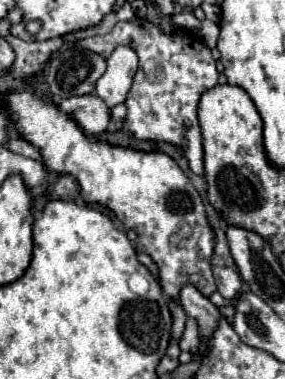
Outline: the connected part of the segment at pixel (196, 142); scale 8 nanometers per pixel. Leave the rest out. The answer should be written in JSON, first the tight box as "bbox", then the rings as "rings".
{"bbox":[78,21,218,175],"rings":[[[144,21],[144,29],[134,23],[116,23],[114,29],[106,35],[94,35],[78,41],[78,47],[90,49],[108,57],[116,45],[132,45],[140,57],[140,67],[134,75],[132,89],[126,99],[128,115],[124,119],[124,127],[136,139],[150,141],[168,141],[178,147],[184,147],[188,155],[188,165],[196,175],[204,173],[202,157],[202,135],[198,125],[198,101],[200,95],[218,85],[216,61],[210,55],[210,49],[200,43],[198,37],[188,35],[188,31],[178,31],[172,35],[162,33],[154,25]]]}

